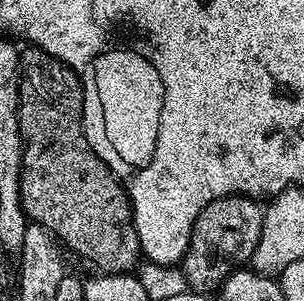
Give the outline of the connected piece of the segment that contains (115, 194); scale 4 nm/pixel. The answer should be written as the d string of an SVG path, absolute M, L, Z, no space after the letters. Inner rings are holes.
M25 46L20 49L21 54L21 105L17 107L19 114L19 126L21 127L21 145L23 146L23 166L21 167L21 209L25 211L26 217L32 223L41 224L48 228L54 237L62 245L65 244L77 256L82 256L89 264L94 264L94 269L102 273L129 272L132 264L139 260L139 245L136 235L131 231L131 221L133 209L129 207L129 196L125 193L125 188L118 180L117 175L103 163L99 154L87 142L85 129L83 127L83 93L81 91L81 80L72 70L59 58L47 54L41 48Z

